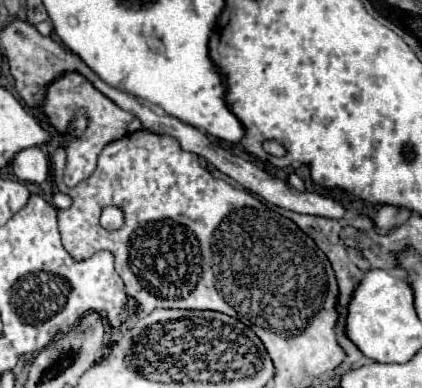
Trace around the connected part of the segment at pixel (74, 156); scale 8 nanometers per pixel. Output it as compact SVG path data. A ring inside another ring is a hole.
M68 72L62 78L58 78L54 84L50 84L48 88L48 96L42 102L42 112L50 118L54 130L64 138L64 150L68 154L68 162L66 162L66 170L64 170L64 184L66 186L76 186L78 182L86 180L98 162L98 154L102 152L102 148L118 138L122 138L126 134L128 124L132 122L132 114L122 110L120 106L116 106L110 98L106 98L102 92L98 92L82 74L78 72ZM78 110L86 110L86 118L88 118L88 126L84 130L82 136L76 136L68 130L70 122L74 120L74 116L78 114Z

